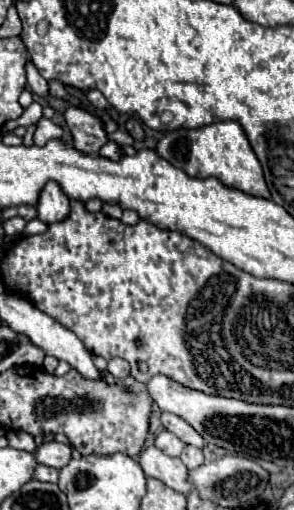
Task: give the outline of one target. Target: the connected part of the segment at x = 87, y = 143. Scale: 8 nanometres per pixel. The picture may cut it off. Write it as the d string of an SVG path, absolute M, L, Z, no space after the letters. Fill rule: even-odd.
M71 106L65 110L65 120L69 132L77 142L77 148L85 150L85 154L97 154L101 146L109 142L109 136L103 128L103 120L97 114Z

